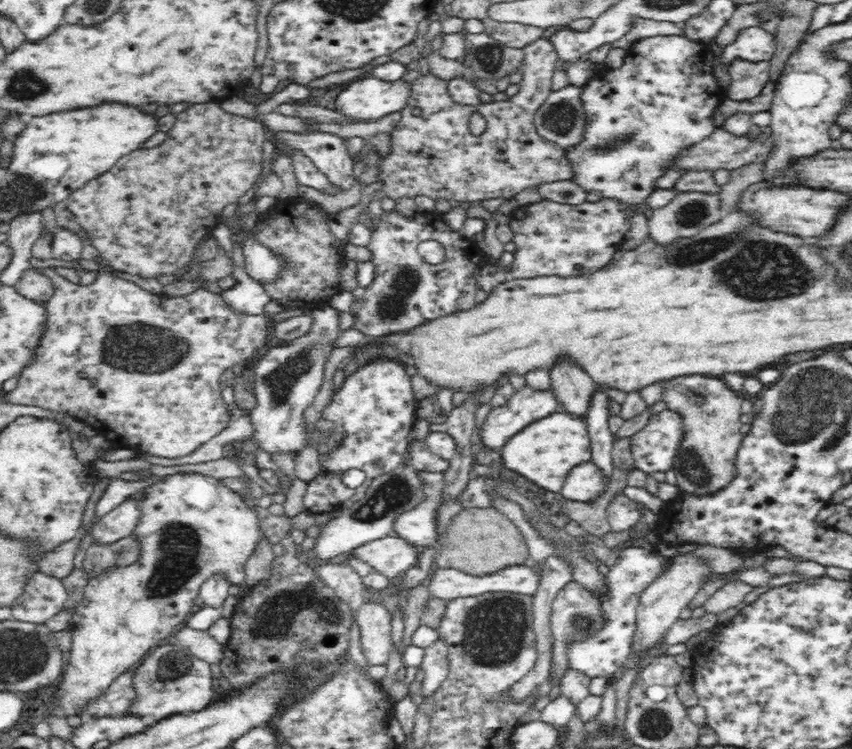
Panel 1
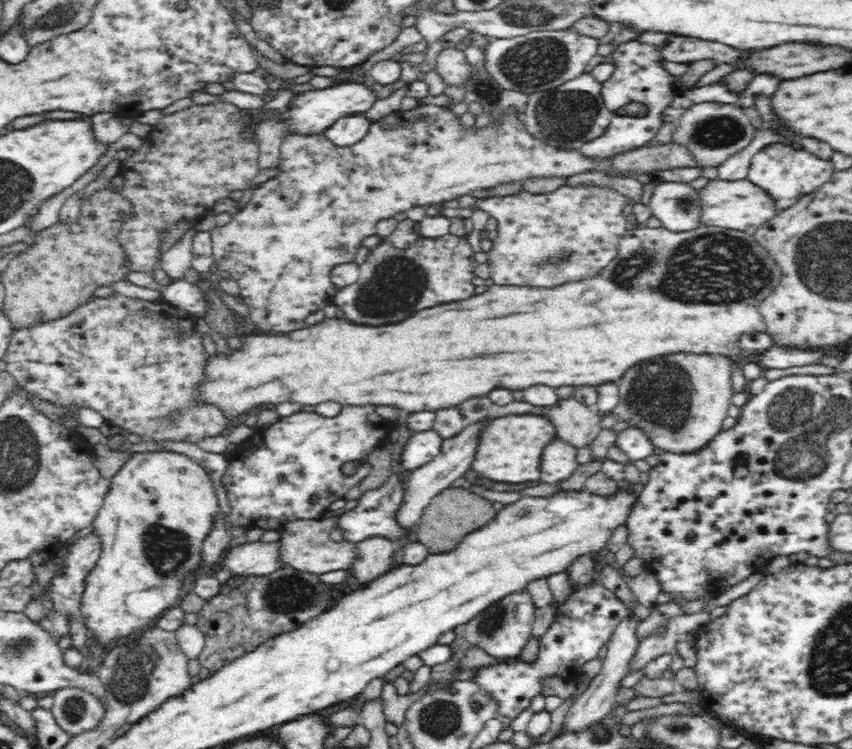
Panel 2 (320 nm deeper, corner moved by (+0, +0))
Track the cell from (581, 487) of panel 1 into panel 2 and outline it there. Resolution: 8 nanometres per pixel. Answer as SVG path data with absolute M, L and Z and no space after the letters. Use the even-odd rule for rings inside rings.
M554 440L554 444L548 446L548 452L544 452L544 460L540 466L541 483L560 485L569 480L579 466L576 450L569 442Z

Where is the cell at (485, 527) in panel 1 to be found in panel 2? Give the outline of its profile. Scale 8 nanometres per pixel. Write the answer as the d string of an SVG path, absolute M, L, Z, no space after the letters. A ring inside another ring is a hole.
M446 488L436 495L424 509L421 520L418 522L418 528L414 532L416 533L414 542L424 543L430 549L431 554L450 552L464 540L464 536L468 536L473 530L484 528L486 524L492 522L502 508L504 505L500 504L500 508L496 510L492 502L480 498L478 494L474 494L470 490ZM478 500L482 500L482 504L478 504Z

